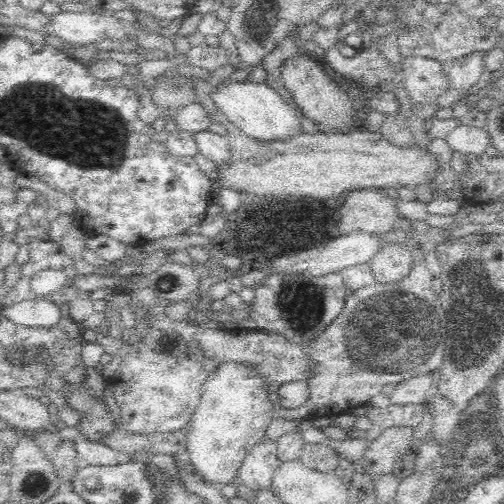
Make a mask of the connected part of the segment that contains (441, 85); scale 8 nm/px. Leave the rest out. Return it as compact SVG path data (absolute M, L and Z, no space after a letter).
M404 57L402 75L412 105L433 105L435 99L446 91L441 63L422 57Z

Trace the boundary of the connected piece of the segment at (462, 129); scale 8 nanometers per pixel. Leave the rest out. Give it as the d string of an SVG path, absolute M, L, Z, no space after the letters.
M462 123L446 134L445 140L452 150L460 150L466 154L482 154L490 146L490 138L483 128Z

